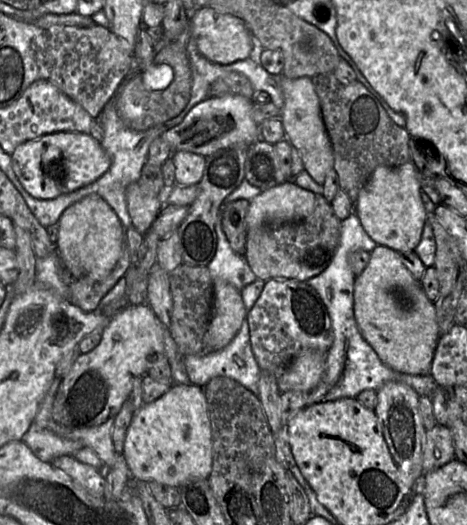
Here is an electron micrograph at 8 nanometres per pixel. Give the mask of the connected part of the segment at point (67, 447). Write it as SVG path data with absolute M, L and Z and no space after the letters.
M37 424L31 425L22 441L41 461L51 463L60 456L73 456L84 445L80 441L63 438Z

